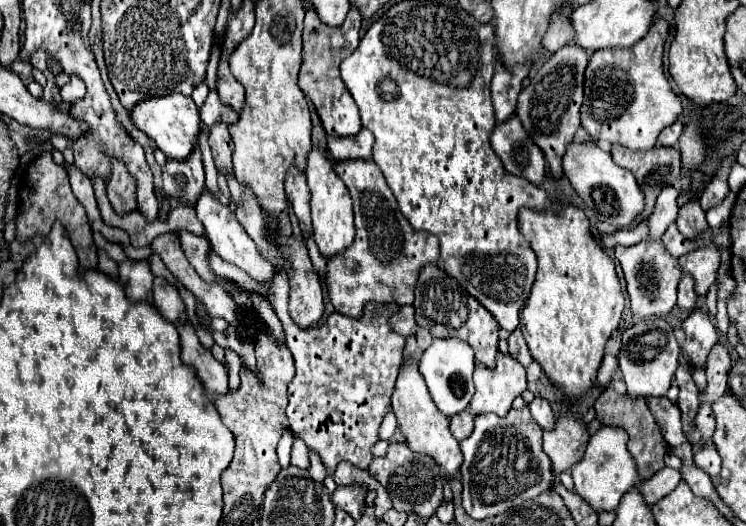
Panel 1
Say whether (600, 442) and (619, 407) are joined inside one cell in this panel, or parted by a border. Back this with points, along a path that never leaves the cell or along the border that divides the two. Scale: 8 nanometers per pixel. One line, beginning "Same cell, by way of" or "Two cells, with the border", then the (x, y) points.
Two cells, with the border (603, 425), (608, 425), (612, 428), (623, 428), (628, 433), (628, 450), (633, 454), (638, 463), (642, 480)

